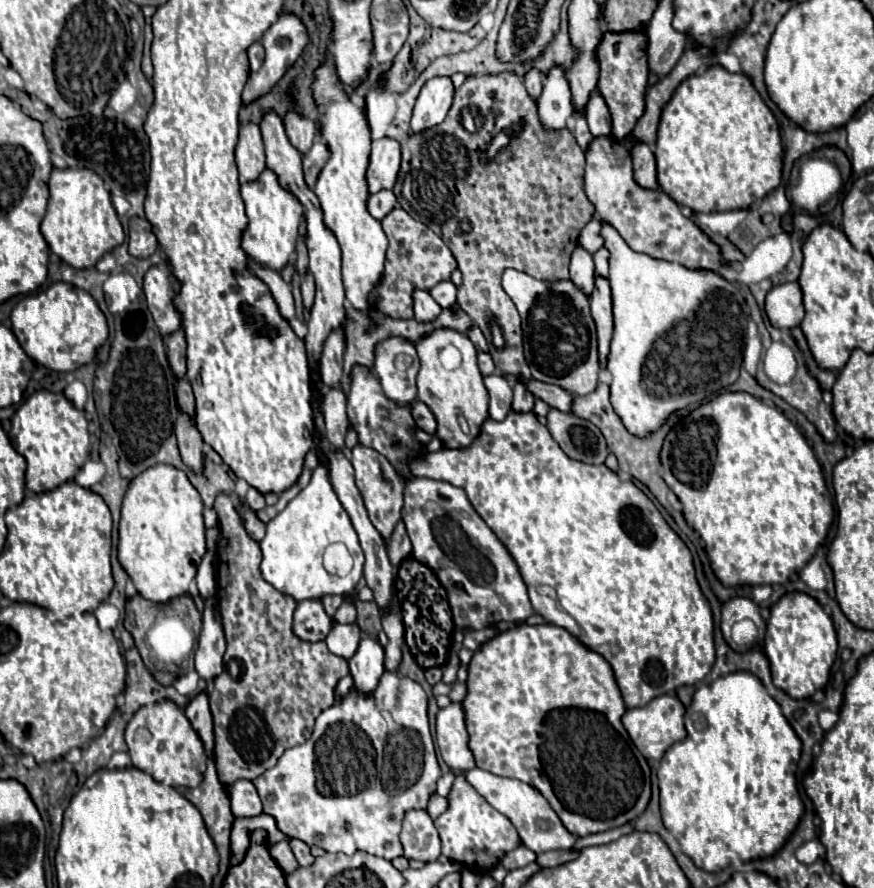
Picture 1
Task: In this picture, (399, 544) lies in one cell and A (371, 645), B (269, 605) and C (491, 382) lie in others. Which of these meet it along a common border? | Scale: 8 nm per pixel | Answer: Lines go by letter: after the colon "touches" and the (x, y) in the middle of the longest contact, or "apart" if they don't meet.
A: apart
B: apart
C: apart

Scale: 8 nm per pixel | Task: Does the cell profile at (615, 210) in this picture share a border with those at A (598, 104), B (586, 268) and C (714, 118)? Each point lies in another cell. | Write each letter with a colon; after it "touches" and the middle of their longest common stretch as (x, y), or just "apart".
A: touches (601, 135)
B: apart
C: touches (671, 197)

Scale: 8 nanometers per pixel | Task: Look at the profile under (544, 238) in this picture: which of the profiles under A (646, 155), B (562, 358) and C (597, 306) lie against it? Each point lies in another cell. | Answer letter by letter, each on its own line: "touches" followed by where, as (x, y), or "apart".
A: apart
B: touches (513, 301)
C: apart

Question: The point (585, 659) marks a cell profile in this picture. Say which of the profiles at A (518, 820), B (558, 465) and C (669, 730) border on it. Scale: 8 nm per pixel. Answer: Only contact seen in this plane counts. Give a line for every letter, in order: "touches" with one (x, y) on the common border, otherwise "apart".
A: touches (534, 789)
B: touches (593, 652)
C: touches (630, 738)

